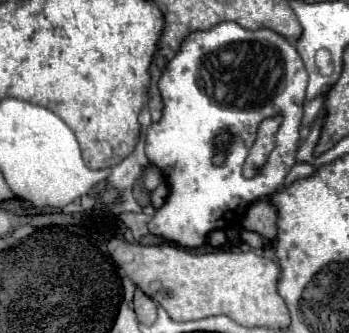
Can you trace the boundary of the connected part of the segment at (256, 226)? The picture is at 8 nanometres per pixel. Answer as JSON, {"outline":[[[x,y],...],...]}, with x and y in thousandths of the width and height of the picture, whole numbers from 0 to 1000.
{"outline":[[[731,604],[713,622],[691,676],[702,688],[736,694],[748,712],[782,724],[788,706],[794,706],[794,640],[765,604]]]}

